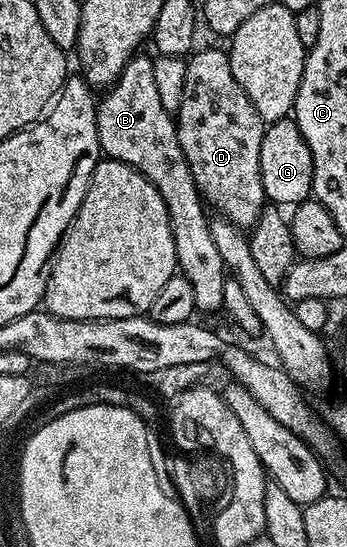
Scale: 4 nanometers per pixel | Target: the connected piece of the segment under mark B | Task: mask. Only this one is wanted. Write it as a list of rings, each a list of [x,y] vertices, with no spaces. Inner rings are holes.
[[[137,53],[122,69],[115,83],[103,92],[96,109],[96,124],[98,125],[98,141],[101,152],[109,159],[117,159],[142,173],[158,193],[162,193],[162,201],[166,201],[166,209],[170,217],[172,232],[174,233],[174,253],[179,274],[194,285],[194,301],[197,312],[220,311],[224,305],[222,289],[226,278],[226,268],[218,248],[214,246],[214,237],[210,237],[210,215],[206,204],[200,198],[200,191],[196,188],[194,177],[190,173],[190,165],[182,153],[182,145],[178,145],[178,133],[173,112],[162,107],[158,97],[157,82],[154,81],[154,63],[144,53]]]

